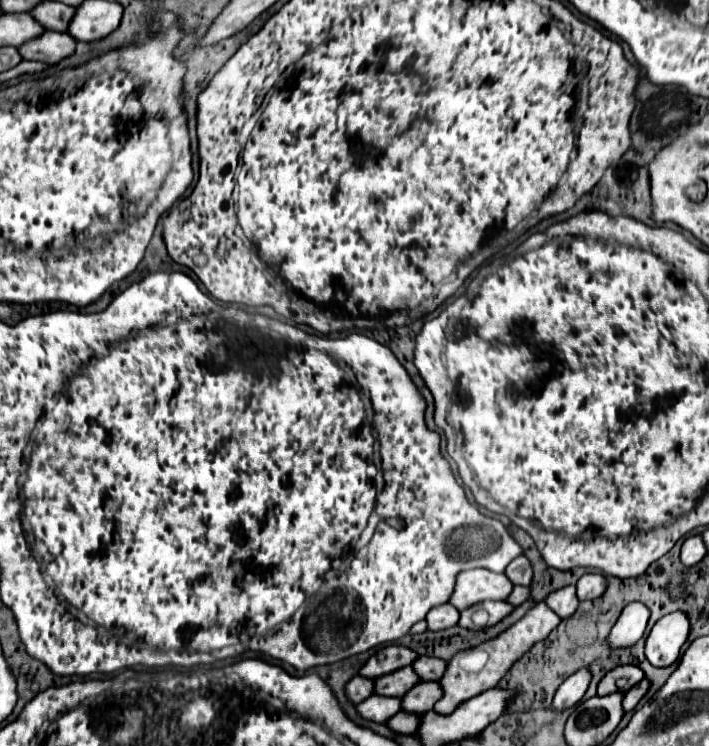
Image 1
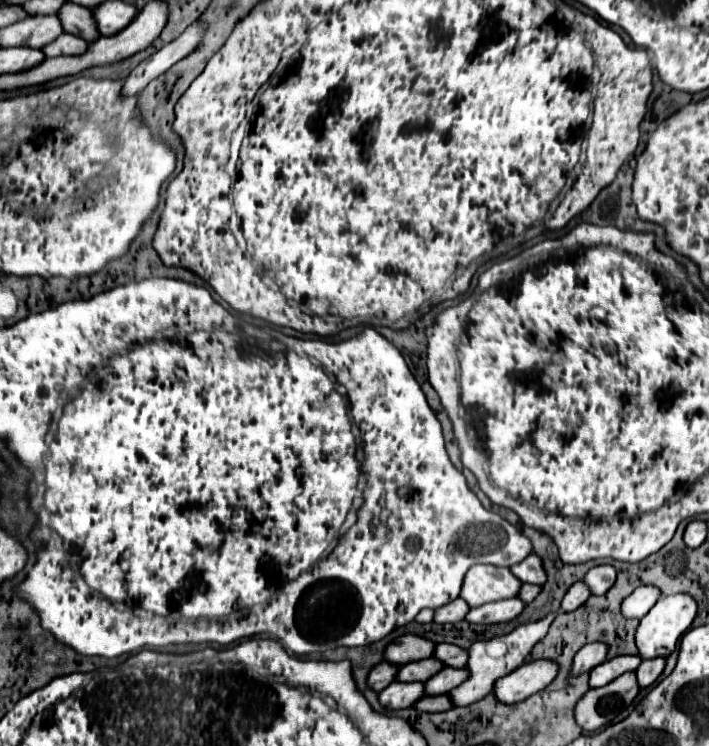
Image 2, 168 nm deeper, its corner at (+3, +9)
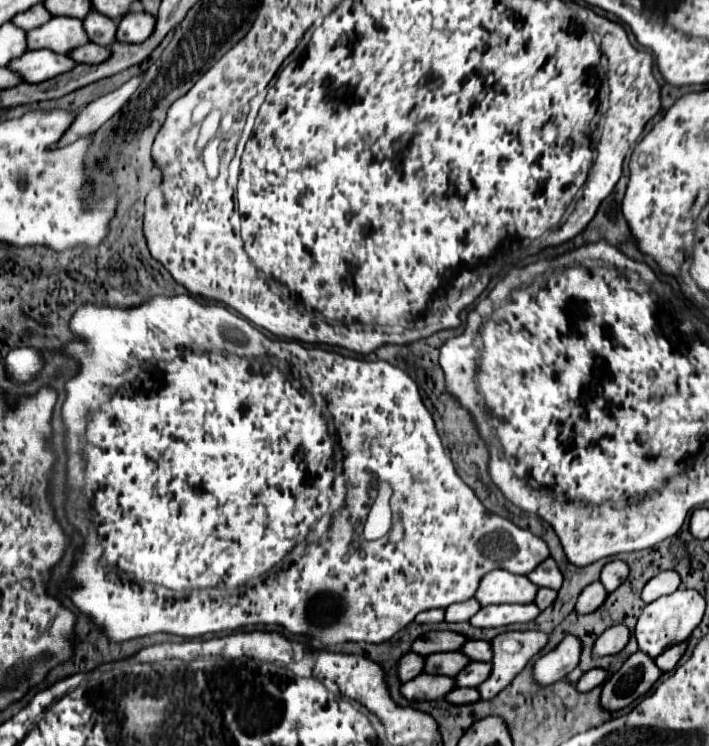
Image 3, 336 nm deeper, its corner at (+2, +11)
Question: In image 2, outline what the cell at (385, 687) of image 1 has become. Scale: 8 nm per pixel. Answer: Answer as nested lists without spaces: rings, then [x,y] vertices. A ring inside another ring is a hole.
[[[422,659],[422,661],[412,661],[402,667],[398,667],[396,681],[426,681],[430,679],[436,671],[440,671],[444,665],[438,659]]]

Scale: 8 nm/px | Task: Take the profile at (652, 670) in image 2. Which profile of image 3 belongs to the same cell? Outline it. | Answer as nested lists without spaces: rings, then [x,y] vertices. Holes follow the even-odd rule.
[[[689,641],[677,643],[677,645],[669,647],[667,651],[663,651],[659,657],[655,657],[657,667],[659,667],[661,671],[671,671],[671,669],[677,665],[677,661],[683,657],[683,653],[685,653],[685,649],[687,649],[687,643],[689,643]]]

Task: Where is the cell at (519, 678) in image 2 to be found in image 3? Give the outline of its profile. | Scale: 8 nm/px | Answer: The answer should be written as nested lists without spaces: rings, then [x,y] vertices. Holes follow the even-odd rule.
[[[569,635],[551,653],[539,657],[533,669],[533,679],[539,685],[551,685],[555,681],[561,681],[577,667],[579,657],[581,657],[581,639]]]

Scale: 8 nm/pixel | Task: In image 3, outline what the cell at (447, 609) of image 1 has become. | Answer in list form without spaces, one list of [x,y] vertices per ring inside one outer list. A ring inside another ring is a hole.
[[[467,599],[465,603],[453,603],[445,609],[445,621],[457,623],[457,621],[469,621],[473,613],[481,609],[481,603],[477,599]]]

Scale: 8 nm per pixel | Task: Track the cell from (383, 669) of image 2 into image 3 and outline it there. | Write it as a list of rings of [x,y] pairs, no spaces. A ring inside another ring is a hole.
[[[407,653],[403,655],[403,659],[399,661],[399,679],[405,683],[405,681],[411,681],[413,677],[421,675],[423,673],[423,665],[425,665],[425,657],[417,655],[417,653]]]

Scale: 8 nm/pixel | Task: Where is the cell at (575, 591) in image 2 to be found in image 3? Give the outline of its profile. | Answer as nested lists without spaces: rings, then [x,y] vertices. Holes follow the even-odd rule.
[[[595,581],[595,583],[591,583],[589,587],[585,587],[585,589],[581,591],[581,595],[579,595],[579,599],[577,599],[575,611],[581,613],[581,615],[593,613],[593,611],[597,611],[597,609],[605,603],[605,597],[607,597],[607,595],[609,595],[609,593],[605,591],[605,587],[603,587],[599,581]]]

